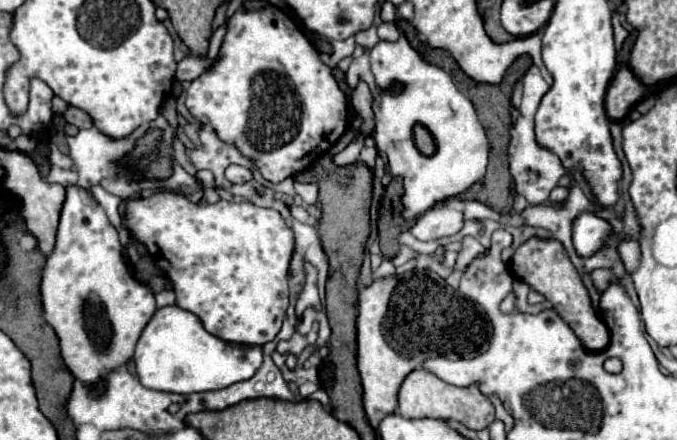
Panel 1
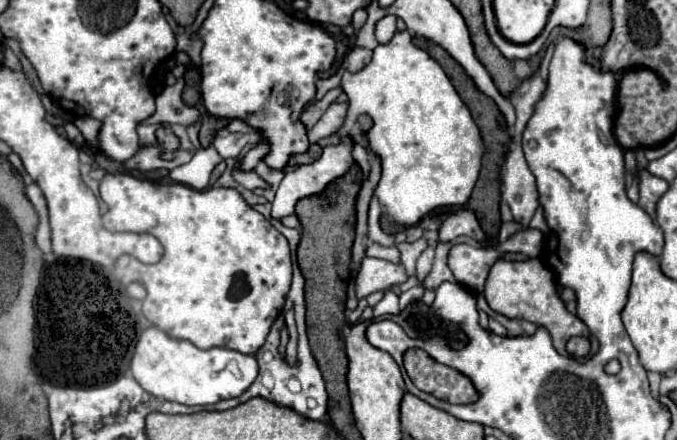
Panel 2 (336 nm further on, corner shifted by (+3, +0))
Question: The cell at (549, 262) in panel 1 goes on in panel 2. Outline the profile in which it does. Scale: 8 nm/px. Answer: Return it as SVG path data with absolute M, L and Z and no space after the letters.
M497 259L493 269L489 271L483 295L487 299L487 305L493 311L505 315L507 319L527 319L539 327L545 327L551 333L553 345L561 355L565 355L565 345L573 335L587 337L591 341L591 353L595 353L599 349L599 343L589 333L587 325L577 315L571 315L565 309L563 301L557 295L557 285L555 285L553 273L539 259L527 259L527 261Z

